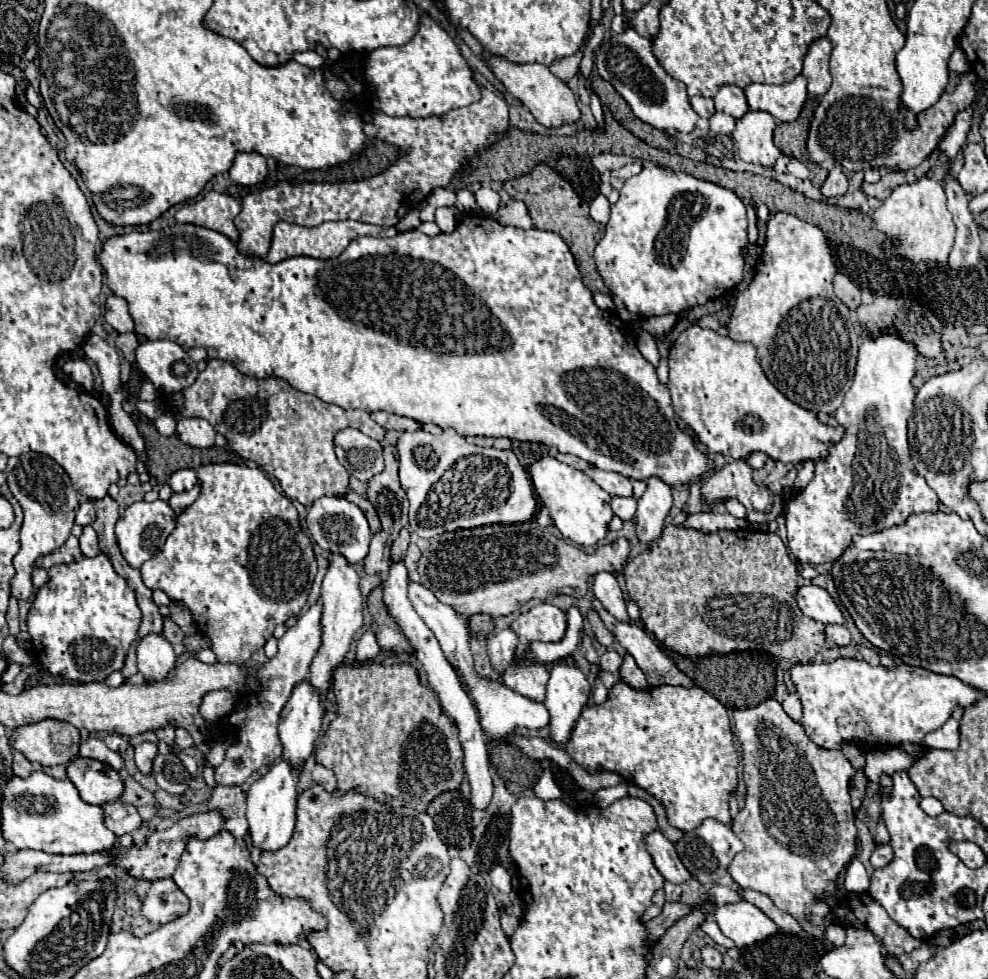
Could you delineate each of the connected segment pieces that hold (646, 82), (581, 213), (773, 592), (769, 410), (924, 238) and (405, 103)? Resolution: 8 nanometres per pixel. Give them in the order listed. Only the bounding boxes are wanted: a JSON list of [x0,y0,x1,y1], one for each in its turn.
[[594,27,698,133],[504,163,610,295],[624,525,824,663],[668,325,842,463],[872,179,954,265],[366,15,480,117]]

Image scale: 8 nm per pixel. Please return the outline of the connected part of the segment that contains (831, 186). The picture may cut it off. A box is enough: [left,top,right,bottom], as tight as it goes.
[820,167,848,197]

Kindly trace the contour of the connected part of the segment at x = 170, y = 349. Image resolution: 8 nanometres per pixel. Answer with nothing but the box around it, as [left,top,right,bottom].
[136,341,198,393]

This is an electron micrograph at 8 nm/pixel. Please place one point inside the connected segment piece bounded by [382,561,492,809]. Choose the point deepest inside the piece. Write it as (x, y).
(443, 679)

